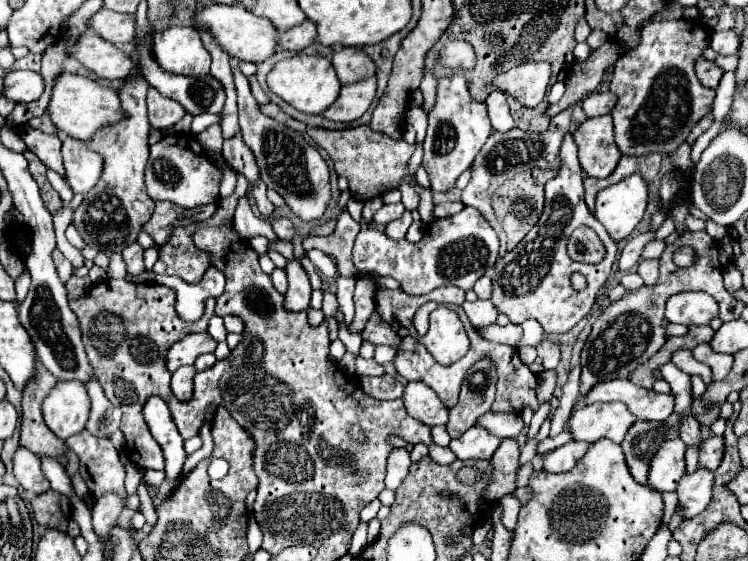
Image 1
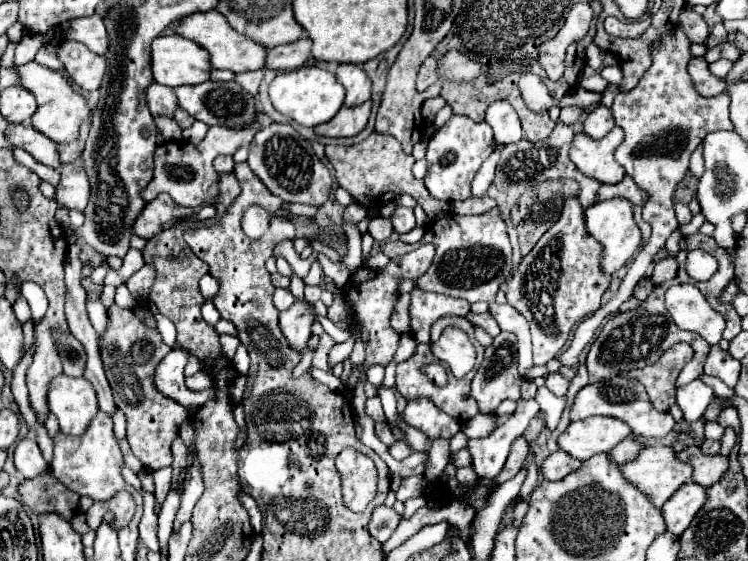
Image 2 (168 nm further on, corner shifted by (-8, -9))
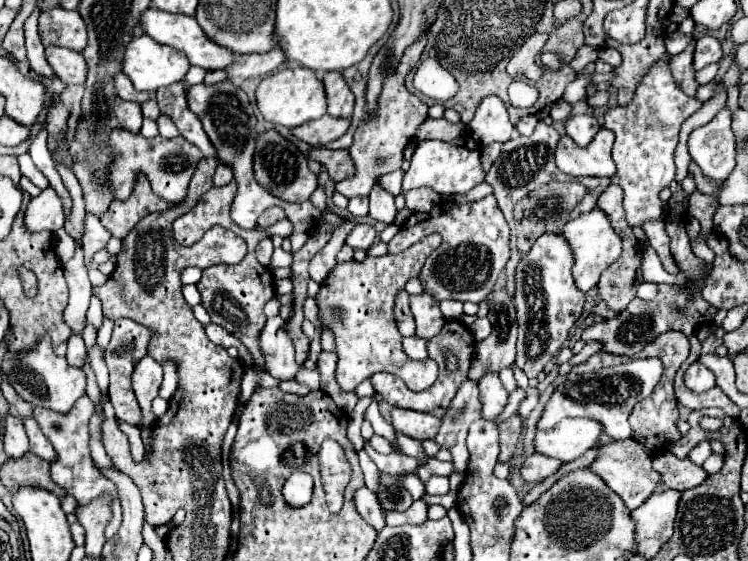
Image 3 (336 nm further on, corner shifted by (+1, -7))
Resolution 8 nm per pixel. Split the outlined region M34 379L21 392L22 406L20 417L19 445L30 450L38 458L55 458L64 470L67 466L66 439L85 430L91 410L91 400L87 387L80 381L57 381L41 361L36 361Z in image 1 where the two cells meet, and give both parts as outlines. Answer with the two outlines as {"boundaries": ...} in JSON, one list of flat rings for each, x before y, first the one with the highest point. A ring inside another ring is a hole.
{"boundaries":[[[38,359,36,371,34,379,31,379,26,388,21,391,23,396,18,427,20,430,19,445,35,453,38,458,57,459,65,470,68,463,66,444,48,429,42,413,42,404,47,394,54,389,57,380]],[[76,380,57,381,42,404,46,426,63,442,85,430,90,410,87,387]]]}

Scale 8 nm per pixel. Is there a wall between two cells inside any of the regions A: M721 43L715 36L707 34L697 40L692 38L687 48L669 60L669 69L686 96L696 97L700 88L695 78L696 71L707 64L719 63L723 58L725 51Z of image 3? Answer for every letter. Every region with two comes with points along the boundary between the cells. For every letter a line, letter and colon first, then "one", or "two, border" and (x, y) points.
A: two, border (697, 40), (692, 57), (692, 65), (696, 70)

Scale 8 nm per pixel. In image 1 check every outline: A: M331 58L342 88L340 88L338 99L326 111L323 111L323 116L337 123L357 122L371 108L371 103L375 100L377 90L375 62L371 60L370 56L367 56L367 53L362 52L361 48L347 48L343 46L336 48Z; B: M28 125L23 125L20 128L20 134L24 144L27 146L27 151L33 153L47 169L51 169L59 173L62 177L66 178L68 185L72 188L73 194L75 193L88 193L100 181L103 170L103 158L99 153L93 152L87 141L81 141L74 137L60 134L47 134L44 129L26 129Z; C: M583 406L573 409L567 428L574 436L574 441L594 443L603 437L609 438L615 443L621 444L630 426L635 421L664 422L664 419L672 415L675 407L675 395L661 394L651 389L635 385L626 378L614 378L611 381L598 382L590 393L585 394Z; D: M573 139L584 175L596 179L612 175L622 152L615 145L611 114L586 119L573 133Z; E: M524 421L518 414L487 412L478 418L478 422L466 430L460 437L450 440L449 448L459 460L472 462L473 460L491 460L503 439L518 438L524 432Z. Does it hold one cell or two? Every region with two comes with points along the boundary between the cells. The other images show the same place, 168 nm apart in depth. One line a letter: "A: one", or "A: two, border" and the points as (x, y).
A: two, border (374, 76), (349, 82), (342, 86)
B: two, border (62, 137), (60, 151), (65, 176)
C: two, border (584, 405), (596, 401), (618, 400), (637, 419)
D: one
E: two, border (477, 424), (487, 428), (502, 440)

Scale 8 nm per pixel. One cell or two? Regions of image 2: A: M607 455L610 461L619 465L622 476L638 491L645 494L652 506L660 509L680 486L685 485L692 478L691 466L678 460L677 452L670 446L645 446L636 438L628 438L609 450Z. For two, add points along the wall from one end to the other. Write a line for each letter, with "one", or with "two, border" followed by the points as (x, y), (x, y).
A: two, border (645, 447), (635, 457), (619, 465)

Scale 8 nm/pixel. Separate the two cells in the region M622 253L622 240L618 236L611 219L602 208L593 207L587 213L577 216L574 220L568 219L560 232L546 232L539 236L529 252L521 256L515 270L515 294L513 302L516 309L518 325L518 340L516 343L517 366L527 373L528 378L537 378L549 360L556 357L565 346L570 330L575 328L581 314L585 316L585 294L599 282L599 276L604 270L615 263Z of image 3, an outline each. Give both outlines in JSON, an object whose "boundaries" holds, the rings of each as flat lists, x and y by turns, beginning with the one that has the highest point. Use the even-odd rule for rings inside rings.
{"boundaries":[[[593,207,593,210,577,216,574,220,568,219,560,232,563,233,565,240,569,242,573,250,575,263,572,273,575,284,577,288,587,293,597,285,601,273,621,257,621,236,618,236,609,216,599,207]],[[546,232,539,236,518,263,512,298,518,325,515,363,533,379,567,344,569,331,579,324,575,322,581,314,585,316,586,293,575,284,573,250,562,232]]]}

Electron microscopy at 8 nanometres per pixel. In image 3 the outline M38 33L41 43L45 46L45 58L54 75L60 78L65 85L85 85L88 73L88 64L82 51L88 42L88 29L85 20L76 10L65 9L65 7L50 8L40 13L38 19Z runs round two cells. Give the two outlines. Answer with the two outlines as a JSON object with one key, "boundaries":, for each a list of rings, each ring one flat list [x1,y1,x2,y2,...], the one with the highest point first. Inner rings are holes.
{"boundaries":[[[62,6,40,13,38,33,45,47,62,46,82,52,88,42,88,29,81,14]],[[47,46,45,58,53,68,54,75,58,76,65,85,85,85,88,64,82,52,62,46]]]}

